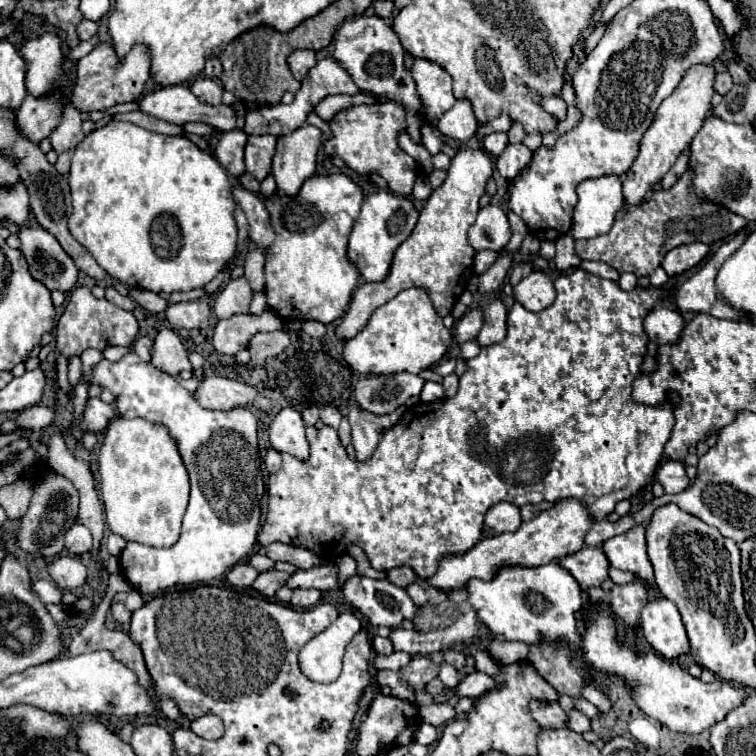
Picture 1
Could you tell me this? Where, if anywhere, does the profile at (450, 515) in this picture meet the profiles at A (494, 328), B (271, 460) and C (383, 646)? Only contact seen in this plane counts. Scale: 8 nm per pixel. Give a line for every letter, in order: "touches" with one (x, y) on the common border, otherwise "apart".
A: touches (505, 334)
B: touches (279, 468)
C: apart

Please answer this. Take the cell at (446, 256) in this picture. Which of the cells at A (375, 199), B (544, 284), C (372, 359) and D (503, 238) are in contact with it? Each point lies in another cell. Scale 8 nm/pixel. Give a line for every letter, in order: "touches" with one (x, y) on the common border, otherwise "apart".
A: touches (394, 253)
B: apart
C: touches (390, 300)
D: touches (468, 229)

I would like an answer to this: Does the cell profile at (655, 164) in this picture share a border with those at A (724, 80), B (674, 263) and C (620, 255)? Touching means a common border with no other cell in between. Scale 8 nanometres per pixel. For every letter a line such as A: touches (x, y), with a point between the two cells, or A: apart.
A: touches (713, 83)
B: apart
C: touches (634, 206)

